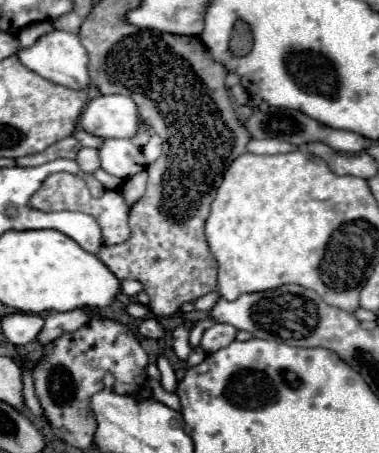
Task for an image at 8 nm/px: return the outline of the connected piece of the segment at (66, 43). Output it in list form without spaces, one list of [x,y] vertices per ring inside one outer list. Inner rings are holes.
[[[53,30],[49,34],[43,34],[31,48],[19,50],[19,60],[23,66],[29,70],[41,74],[43,78],[67,86],[67,88],[85,88],[89,86],[89,74],[87,74],[87,52],[83,44],[79,42],[77,34],[63,32],[63,30]]]

